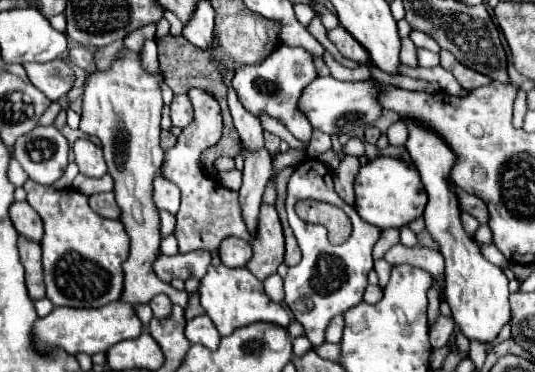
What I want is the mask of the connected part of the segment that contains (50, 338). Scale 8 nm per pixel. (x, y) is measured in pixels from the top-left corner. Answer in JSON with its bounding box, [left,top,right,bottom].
[36,300,144,354]

